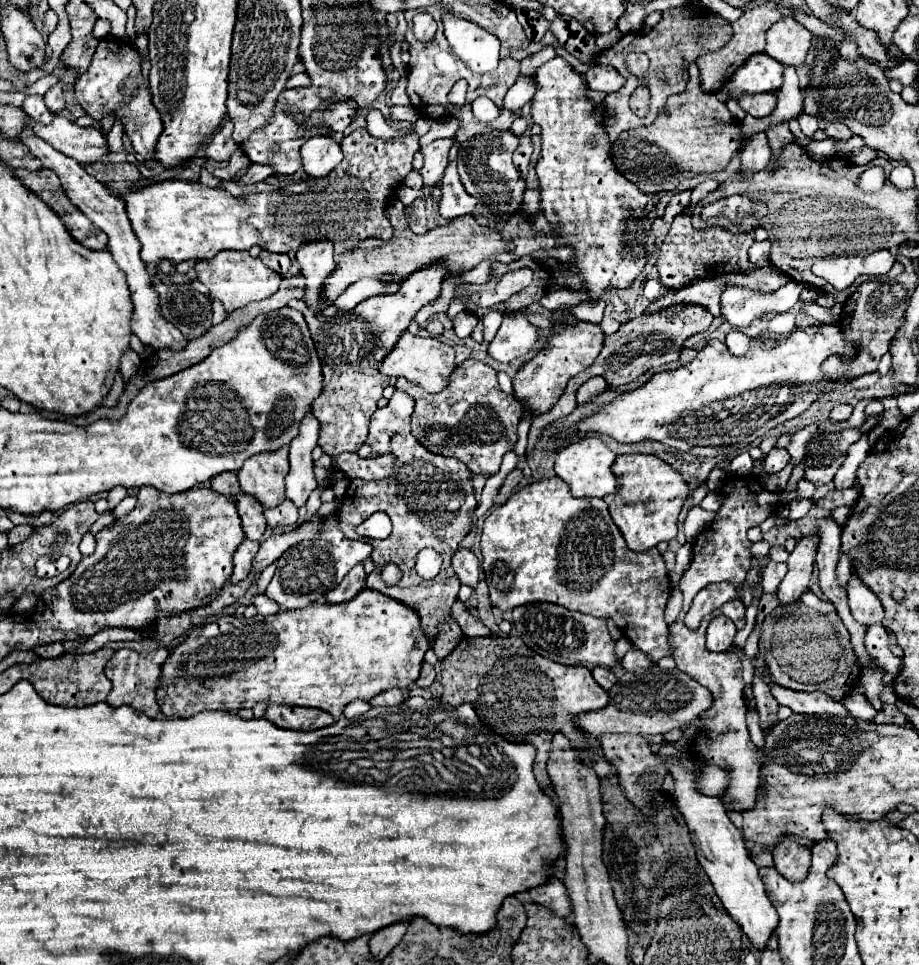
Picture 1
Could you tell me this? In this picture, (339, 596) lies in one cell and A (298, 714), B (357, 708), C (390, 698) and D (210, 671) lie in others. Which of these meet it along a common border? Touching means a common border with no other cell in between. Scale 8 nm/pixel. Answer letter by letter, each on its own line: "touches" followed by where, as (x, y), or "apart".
A: apart
B: apart
C: apart
D: touches (347, 601)

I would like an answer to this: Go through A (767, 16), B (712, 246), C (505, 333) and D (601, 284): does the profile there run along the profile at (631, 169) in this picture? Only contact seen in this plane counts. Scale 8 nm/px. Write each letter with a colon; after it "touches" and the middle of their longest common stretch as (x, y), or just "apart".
A: touches (698, 82)
B: apart
C: apart
D: touches (625, 175)

